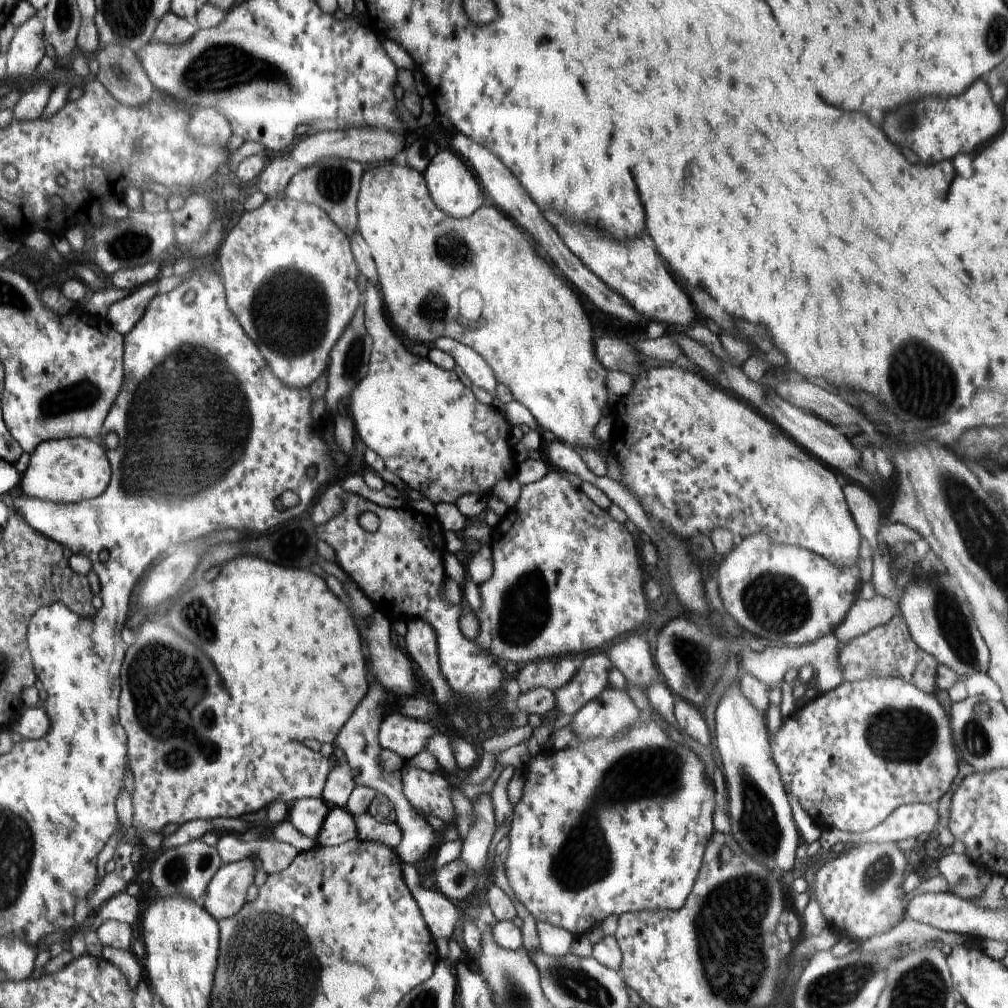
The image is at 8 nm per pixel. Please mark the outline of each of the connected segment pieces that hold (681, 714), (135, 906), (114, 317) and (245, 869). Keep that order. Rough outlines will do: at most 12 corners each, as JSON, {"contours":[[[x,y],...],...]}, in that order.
{"contours":[[[674,702],[674,718],[688,739],[713,745],[706,721],[694,704]],[[122,891],[109,898],[97,914],[107,920],[128,923],[140,918],[137,897]],[[157,283],[110,305],[108,323],[124,336],[157,294]],[[254,863],[223,864],[202,906],[218,922],[240,912]]]}

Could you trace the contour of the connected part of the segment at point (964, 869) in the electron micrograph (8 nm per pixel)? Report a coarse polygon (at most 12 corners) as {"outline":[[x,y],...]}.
{"outline":[[950,853],[938,868],[952,894],[972,900],[983,891],[979,866]]}

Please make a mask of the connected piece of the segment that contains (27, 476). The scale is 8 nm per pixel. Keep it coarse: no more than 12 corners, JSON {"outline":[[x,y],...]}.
{"outline":[[54,439],[34,449],[19,485],[70,504],[100,497],[103,444]]}

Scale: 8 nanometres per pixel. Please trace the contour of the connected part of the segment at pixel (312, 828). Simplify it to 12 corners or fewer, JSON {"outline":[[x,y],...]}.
{"outline":[[302,797],[287,819],[317,844],[329,809],[322,797]]}

